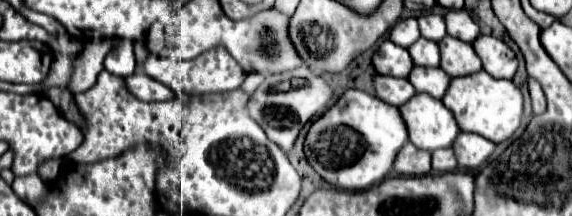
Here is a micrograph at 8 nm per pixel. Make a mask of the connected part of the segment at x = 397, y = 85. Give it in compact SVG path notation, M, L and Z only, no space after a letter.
M376 76L374 86L376 86L376 96L394 106L402 106L416 94L414 86L408 80L394 76Z

